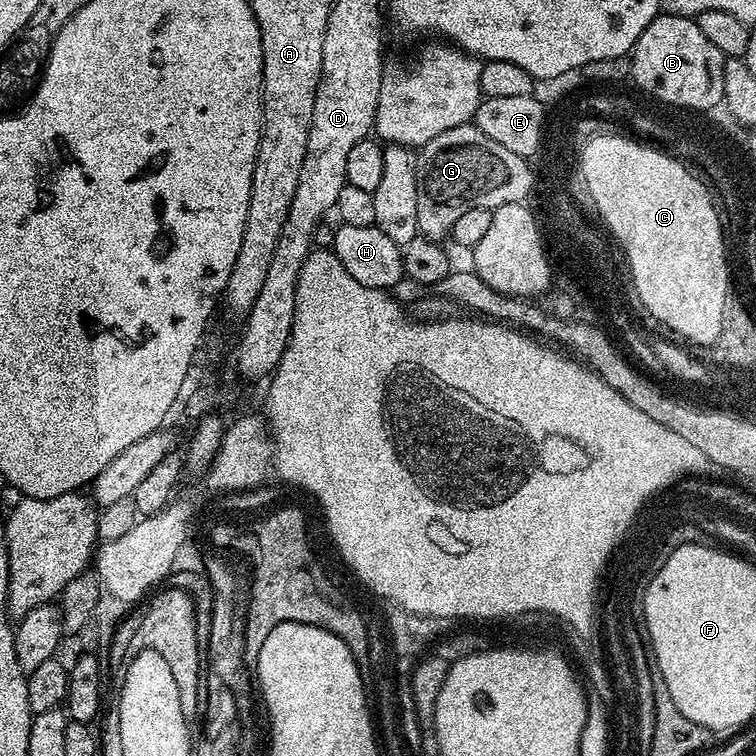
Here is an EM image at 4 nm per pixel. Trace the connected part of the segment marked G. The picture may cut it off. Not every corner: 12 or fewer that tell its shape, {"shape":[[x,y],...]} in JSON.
{"shape":[[475,123],[418,152],[419,235],[519,204],[528,167]]}

